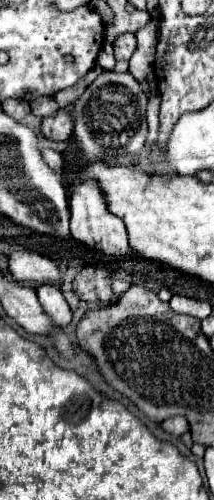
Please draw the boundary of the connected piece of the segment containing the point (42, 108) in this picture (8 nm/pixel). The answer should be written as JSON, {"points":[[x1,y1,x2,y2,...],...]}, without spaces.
{"points":[[41,96,37,100,31,100,31,114,33,116,39,116,39,118,45,118,45,116,51,116,55,114,57,110,61,110,61,106,55,102,53,96]]}

